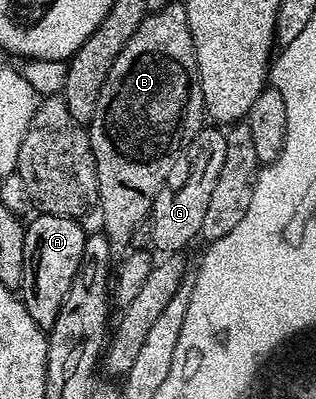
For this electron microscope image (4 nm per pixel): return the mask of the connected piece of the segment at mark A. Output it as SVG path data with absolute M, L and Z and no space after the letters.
M43 213L36 217L32 224L29 222L24 228L24 280L20 282L19 290L26 305L26 313L34 317L34 325L47 333L52 330L54 321L58 321L62 301L66 301L74 273L78 273L86 230L79 218Z

